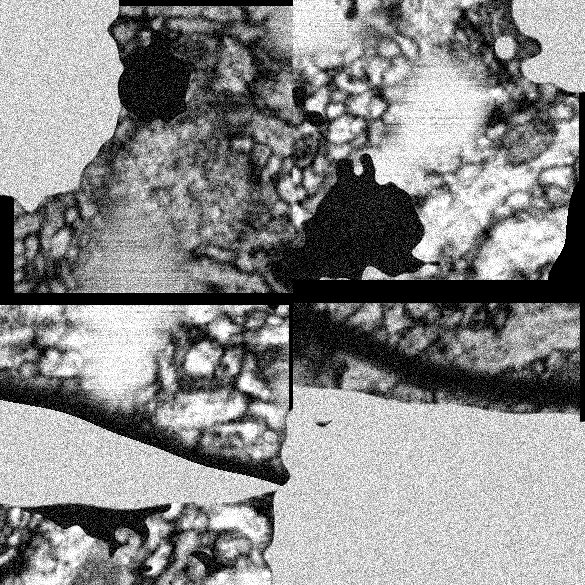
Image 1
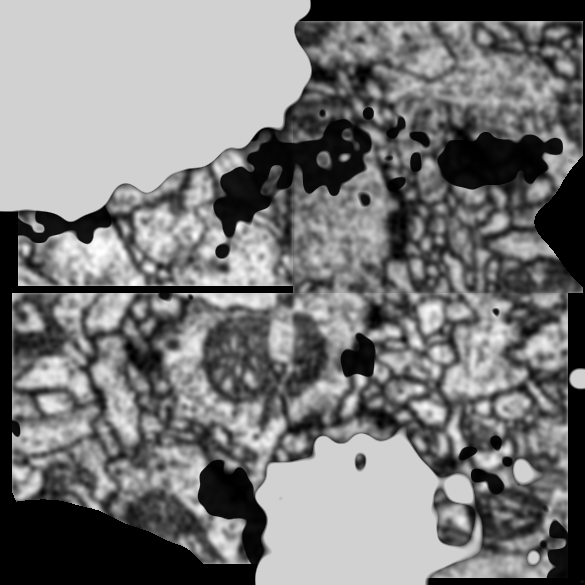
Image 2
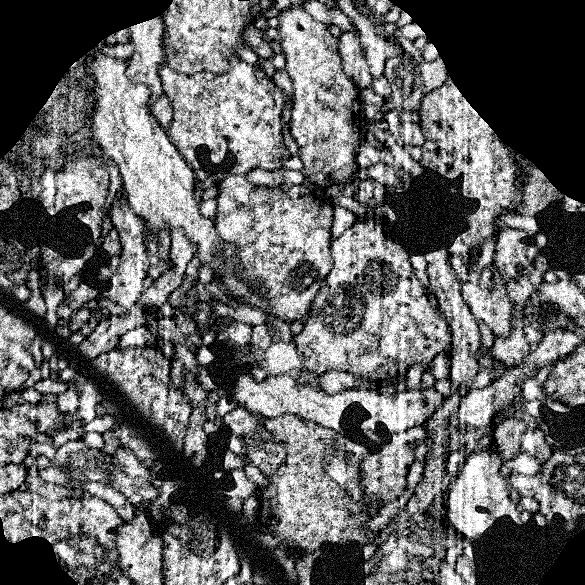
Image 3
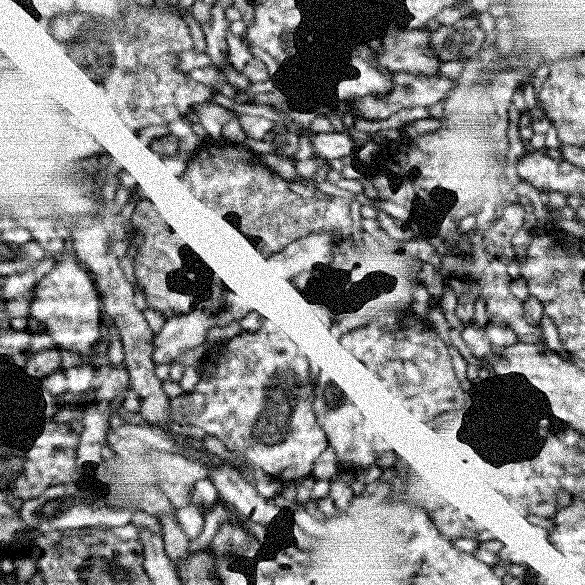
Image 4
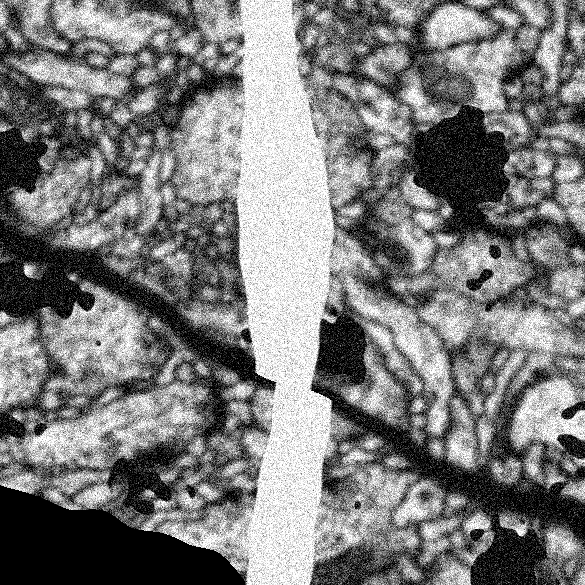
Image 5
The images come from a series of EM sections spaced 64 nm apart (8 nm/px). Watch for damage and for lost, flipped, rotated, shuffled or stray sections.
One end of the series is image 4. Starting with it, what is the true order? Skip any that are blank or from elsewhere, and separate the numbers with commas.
4, 3, 5, 1, 2

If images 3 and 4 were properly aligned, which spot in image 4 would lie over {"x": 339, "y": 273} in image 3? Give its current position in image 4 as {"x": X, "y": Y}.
{"x": 308, "y": 415}

